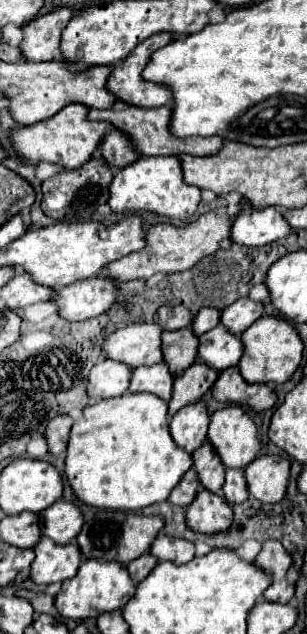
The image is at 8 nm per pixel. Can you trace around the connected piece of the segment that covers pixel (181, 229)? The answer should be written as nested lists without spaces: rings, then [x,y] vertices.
[[[216,208],[212,212],[206,212],[196,222],[190,222],[190,224],[178,226],[178,228],[172,224],[154,224],[146,232],[146,246],[142,250],[132,252],[116,262],[110,262],[102,274],[110,276],[110,280],[130,282],[136,278],[148,280],[150,276],[154,276],[158,272],[174,274],[174,272],[190,270],[198,260],[214,254],[214,250],[220,248],[218,244],[228,238],[230,224],[232,224],[232,218],[228,218],[226,208]]]

